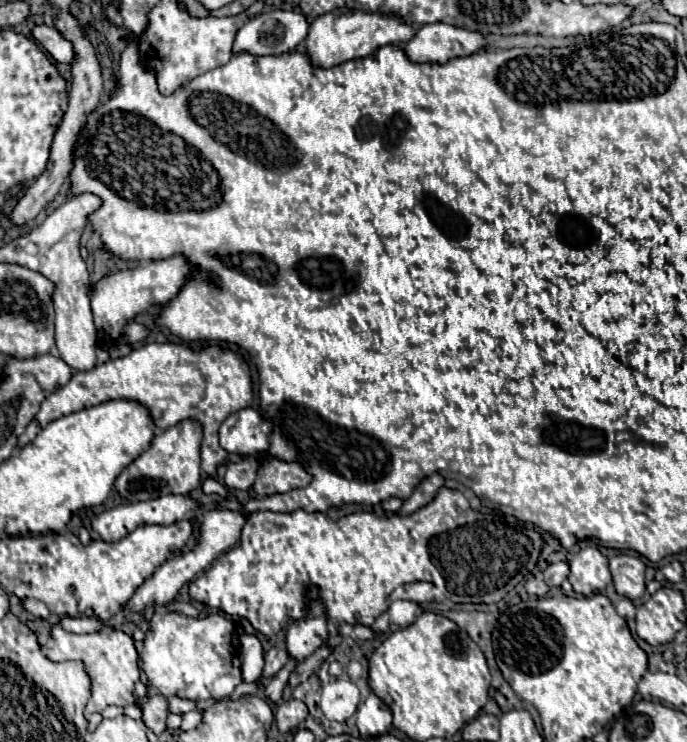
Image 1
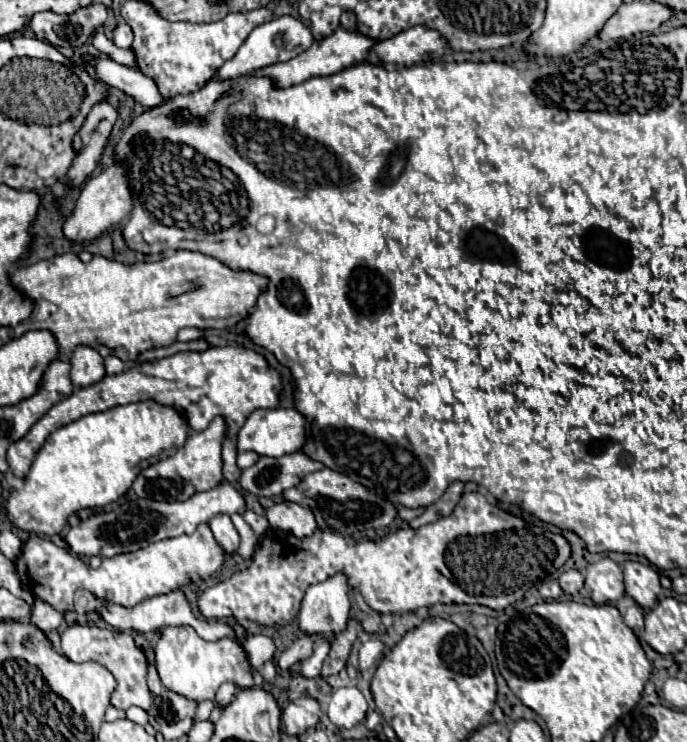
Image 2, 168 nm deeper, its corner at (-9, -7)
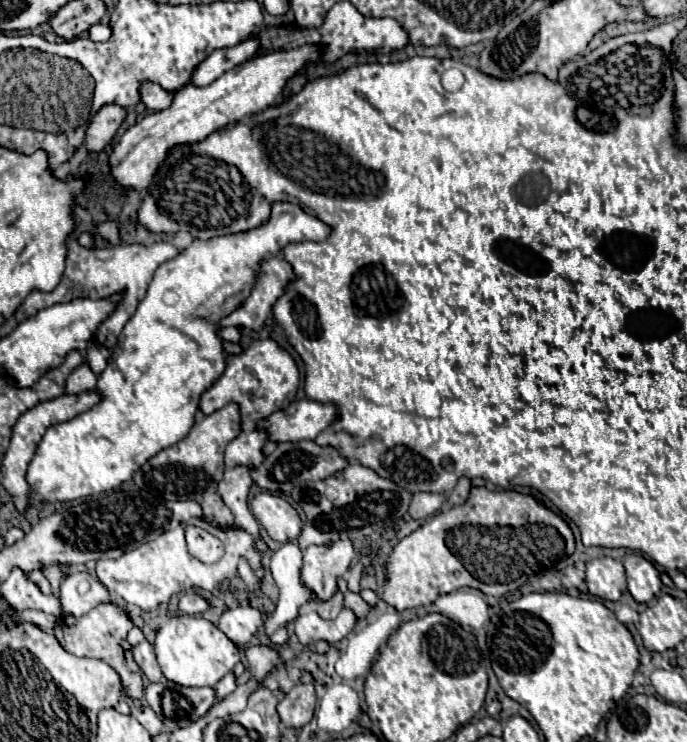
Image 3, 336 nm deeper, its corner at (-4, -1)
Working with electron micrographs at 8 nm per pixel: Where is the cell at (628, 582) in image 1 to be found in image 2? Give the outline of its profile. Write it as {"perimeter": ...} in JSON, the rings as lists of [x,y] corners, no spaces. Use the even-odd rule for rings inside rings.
{"perimeter":[[[625,562],[623,576],[625,576],[627,596],[631,596],[641,608],[651,608],[657,602],[661,584],[659,584],[659,574],[655,568],[639,564],[639,562]]]}

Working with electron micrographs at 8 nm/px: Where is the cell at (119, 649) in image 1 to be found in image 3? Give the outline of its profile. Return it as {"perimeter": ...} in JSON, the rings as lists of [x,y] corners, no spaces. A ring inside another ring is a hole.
{"perimeter":[[[104,602],[100,606],[96,606],[94,610],[90,610],[88,614],[74,618],[74,616],[66,616],[60,622],[62,630],[64,630],[64,640],[66,640],[66,650],[74,656],[86,656],[86,658],[96,658],[102,660],[106,664],[110,664],[122,678],[122,686],[124,692],[130,694],[132,698],[142,698],[142,672],[138,668],[138,664],[132,658],[132,652],[122,648],[122,640],[126,640],[126,634],[130,628],[134,626],[128,612],[114,602]]]}

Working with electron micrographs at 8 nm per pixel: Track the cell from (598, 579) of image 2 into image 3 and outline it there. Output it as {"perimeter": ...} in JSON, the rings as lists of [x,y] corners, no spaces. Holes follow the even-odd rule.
{"perimeter":[[[596,558],[586,564],[586,586],[596,598],[616,602],[626,590],[626,572],[614,558]]]}

